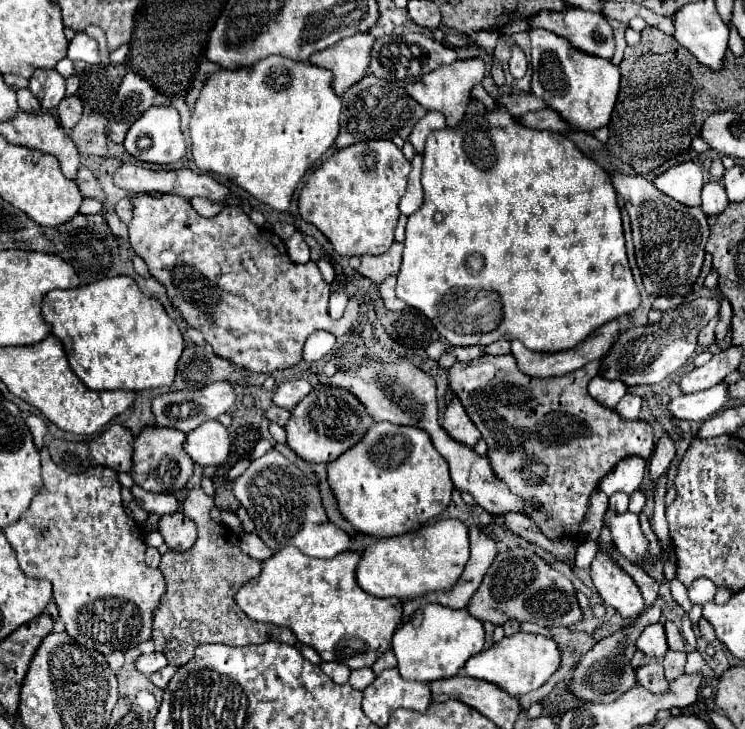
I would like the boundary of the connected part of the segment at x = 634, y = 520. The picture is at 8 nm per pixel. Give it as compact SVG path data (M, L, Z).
M606 511L604 523L610 529L610 537L612 537L616 549L626 559L630 559L636 565L640 565L638 557L646 557L648 561L652 561L652 557L648 555L648 541L638 523L638 515L630 513L630 511L626 511L626 513Z

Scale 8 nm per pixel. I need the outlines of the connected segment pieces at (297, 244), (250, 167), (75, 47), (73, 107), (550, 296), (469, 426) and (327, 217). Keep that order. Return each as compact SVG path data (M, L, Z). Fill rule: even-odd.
M294 233L288 241L286 241L286 247L288 247L288 255L294 263L306 263L310 261L310 249L304 241L304 235L302 233Z
M280 55L266 57L252 67L216 71L202 87L192 109L190 137L194 163L206 173L228 177L254 199L268 203L278 211L286 211L298 181L334 145L338 135L342 101L334 93L330 79L332 73L326 69L320 69L308 61L290 61Z
M76 33L76 37L68 45L68 59L72 61L86 61L86 63L100 63L100 49L98 43L88 37L86 33Z
M64 97L62 103L58 105L58 115L60 125L64 129L72 129L82 117L82 101L78 97Z
M498 107L494 113L486 115L464 115L460 127L434 131L424 149L424 169L422 169L422 187L424 187L424 205L418 213L408 217L404 257L398 273L396 295L410 307L422 311L436 327L436 331L450 345L490 345L498 339L520 339L528 349L538 353L558 353L568 351L582 343L594 329L614 321L640 305L640 291L634 283L622 233L620 209L616 203L616 191L612 187L610 175L588 159L566 135L554 131L526 129L514 123L512 115Z
M452 399L452 403L448 405L448 409L444 413L442 427L454 441L464 443L468 447L474 447L480 441L480 431L470 421L470 417L466 415L466 411L458 399Z
M366 141L356 143L346 149L336 151L332 157L328 157L306 181L306 185L300 191L298 197L298 211L300 217L306 223L312 223L318 227L324 237L332 243L334 251L344 257L352 255L382 255L390 249L394 243L394 227L400 217L398 201L404 195L406 181L410 173L410 161L404 157L402 149L398 149L392 141Z

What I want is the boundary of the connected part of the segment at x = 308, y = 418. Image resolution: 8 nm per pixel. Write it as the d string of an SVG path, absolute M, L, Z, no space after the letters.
M320 385L294 407L292 417L284 425L286 445L308 463L330 463L348 451L354 443L358 443L368 427L372 425L372 417L366 413L364 405L346 389Z

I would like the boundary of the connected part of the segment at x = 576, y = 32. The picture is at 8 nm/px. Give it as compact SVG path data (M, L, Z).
M582 9L540 11L530 17L530 27L546 29L558 37L564 37L582 53L602 59L612 59L614 55L614 31L602 13Z

